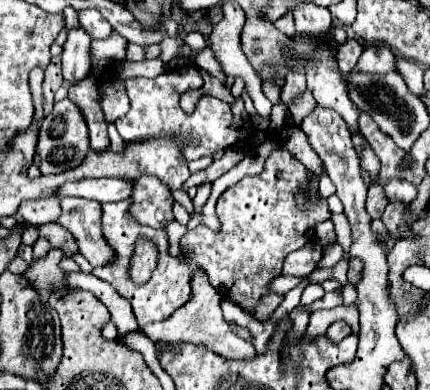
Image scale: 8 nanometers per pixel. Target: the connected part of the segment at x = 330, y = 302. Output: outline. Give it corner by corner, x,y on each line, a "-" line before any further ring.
327,292
323,296
323,298
316,300
315,302
309,305
299,304
297,308
309,310
309,311
315,311
315,310
320,310
320,309
332,309
342,304
343,304
342,295
340,296
334,292

